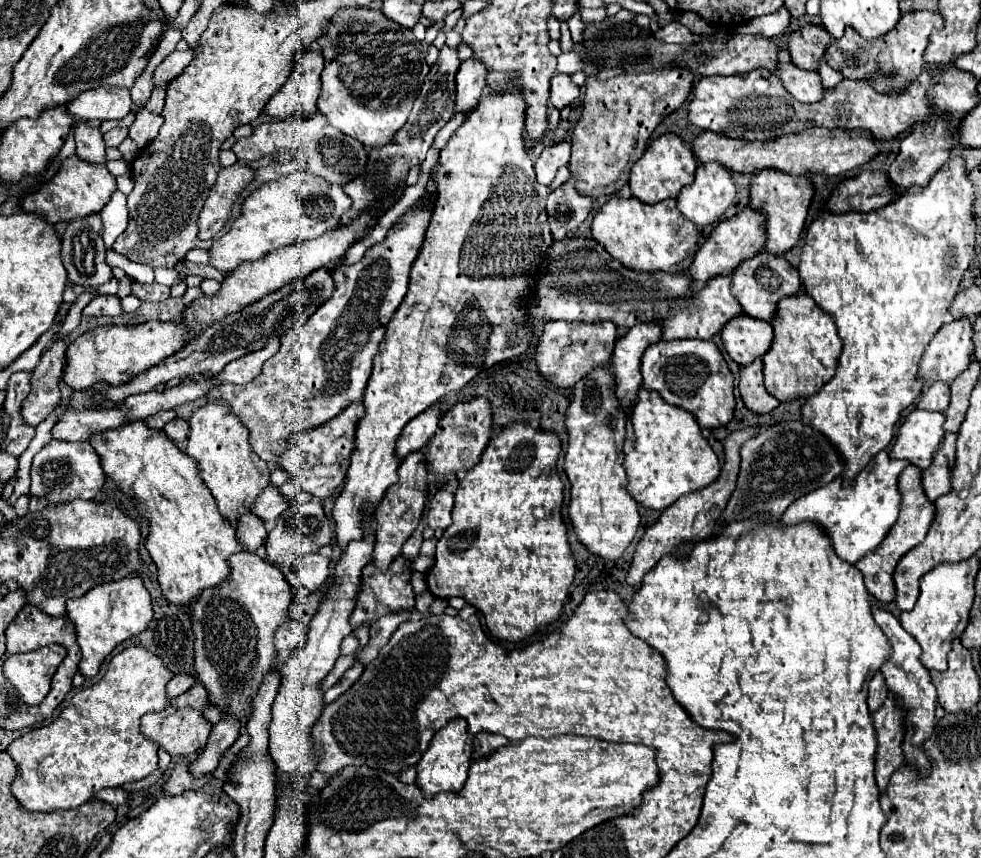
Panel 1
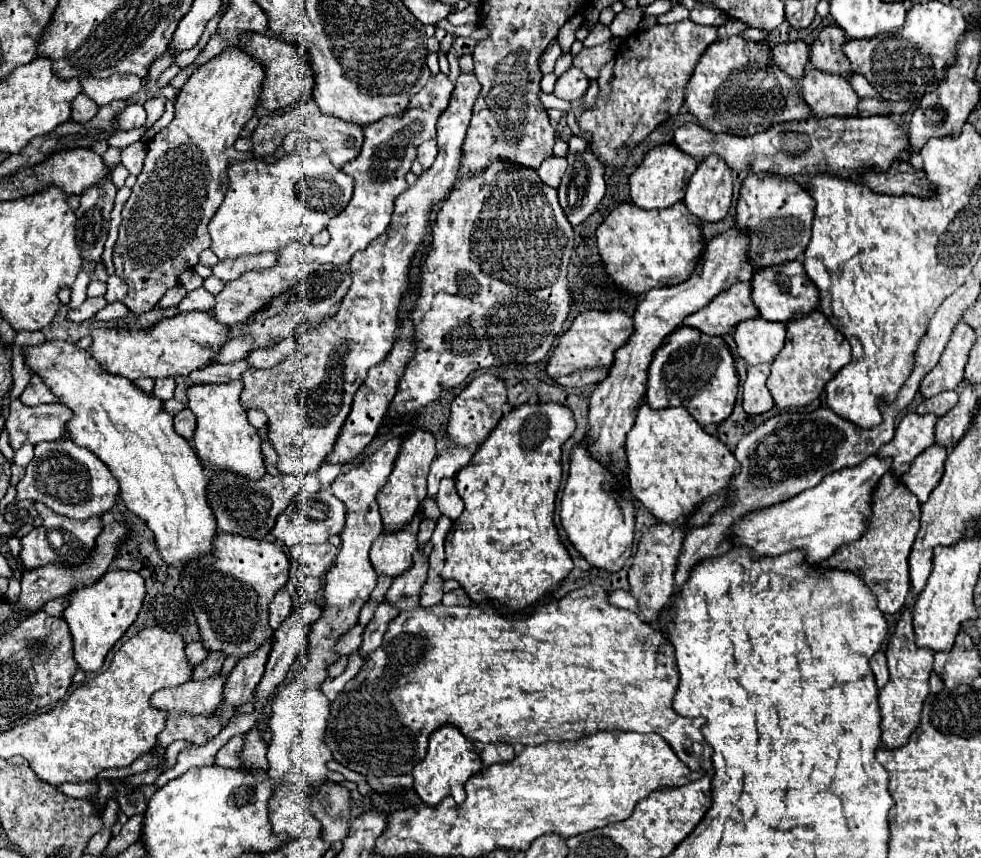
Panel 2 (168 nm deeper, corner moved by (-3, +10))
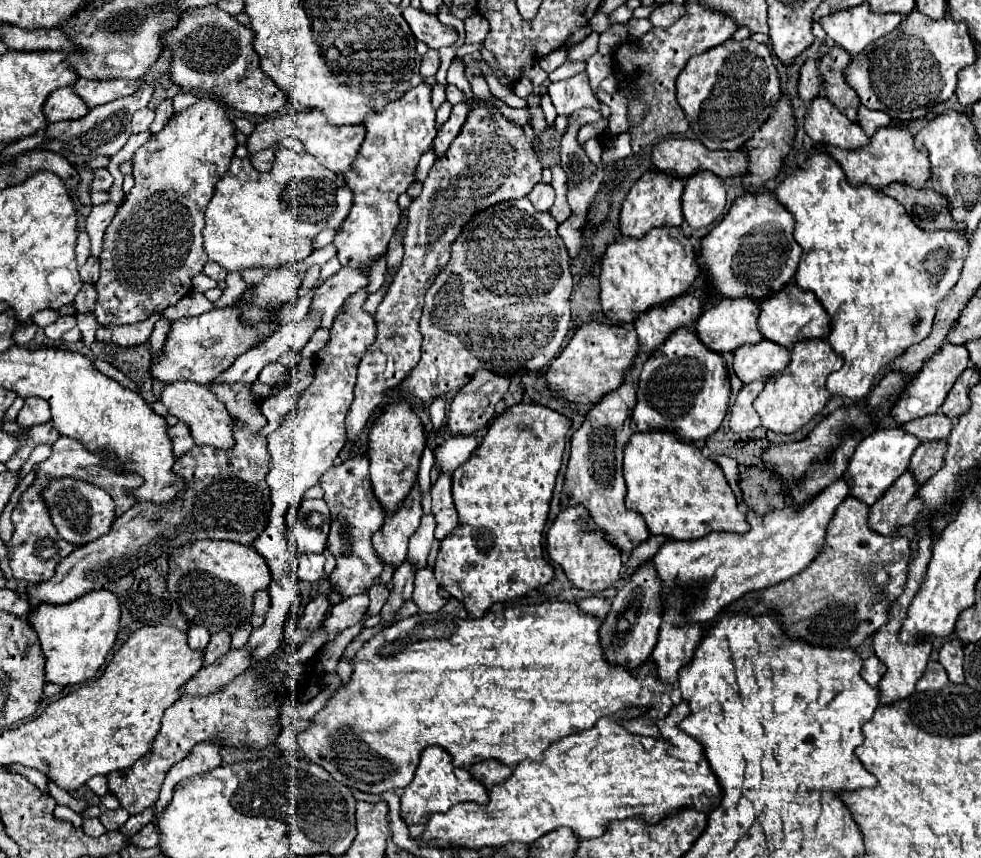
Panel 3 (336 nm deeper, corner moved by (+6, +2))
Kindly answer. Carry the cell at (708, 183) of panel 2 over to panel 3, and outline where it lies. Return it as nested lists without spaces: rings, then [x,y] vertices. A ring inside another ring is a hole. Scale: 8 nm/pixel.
[[[698,171],[686,179],[682,195],[682,213],[692,229],[710,227],[718,221],[726,205],[722,179],[712,171]]]

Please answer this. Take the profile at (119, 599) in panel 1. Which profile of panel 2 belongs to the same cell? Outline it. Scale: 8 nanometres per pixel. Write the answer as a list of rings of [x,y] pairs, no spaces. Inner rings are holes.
[[[107,571],[95,585],[81,587],[69,595],[69,603],[63,611],[63,619],[73,635],[73,655],[75,663],[85,673],[95,673],[101,669],[111,647],[121,639],[121,635],[137,619],[143,605],[145,581],[135,571]]]

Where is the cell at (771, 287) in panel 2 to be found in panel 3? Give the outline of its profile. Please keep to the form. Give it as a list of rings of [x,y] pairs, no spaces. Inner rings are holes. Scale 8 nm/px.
[[[794,281],[786,283],[778,293],[774,293],[772,297],[760,303],[760,317],[758,317],[760,333],[764,335],[764,339],[780,343],[788,349],[796,341],[802,341],[808,337],[816,337],[816,339],[826,337],[826,323],[830,323],[830,319],[826,319],[826,311],[814,297],[814,293],[800,289]]]

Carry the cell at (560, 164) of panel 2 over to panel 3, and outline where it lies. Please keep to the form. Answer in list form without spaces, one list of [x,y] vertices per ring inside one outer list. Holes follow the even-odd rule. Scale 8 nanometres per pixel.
[[[540,181],[532,187],[532,191],[528,193],[528,199],[534,203],[534,207],[538,207],[538,211],[548,211],[554,203],[554,195],[556,195],[554,187],[550,183]]]

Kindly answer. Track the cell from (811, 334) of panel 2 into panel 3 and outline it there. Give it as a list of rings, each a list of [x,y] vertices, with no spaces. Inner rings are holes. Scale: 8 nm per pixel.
[[[804,339],[794,343],[790,349],[790,363],[776,375],[770,375],[762,393],[754,401],[762,425],[776,433],[794,433],[806,425],[828,403],[830,393],[826,391],[826,377],[838,371],[842,363],[842,355],[838,355],[826,339]]]

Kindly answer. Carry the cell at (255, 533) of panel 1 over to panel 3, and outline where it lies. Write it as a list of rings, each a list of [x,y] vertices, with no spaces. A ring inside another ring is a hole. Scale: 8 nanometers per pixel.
[[[224,383],[210,389],[228,407],[234,419],[248,425],[248,429],[238,429],[234,425],[234,449],[216,451],[214,447],[192,447],[188,453],[178,457],[174,471],[186,479],[186,489],[182,489],[170,505],[156,507],[150,503],[136,503],[114,519],[106,535],[74,549],[66,559],[62,559],[50,581],[28,585],[28,599],[36,605],[66,605],[160,557],[170,547],[180,547],[188,541],[226,539],[252,545],[254,539],[258,539],[268,525],[268,515],[272,509],[270,487],[266,485],[270,455],[266,449],[266,437],[256,435],[256,431],[266,425],[266,417],[258,411],[258,399],[250,395],[250,385]]]

